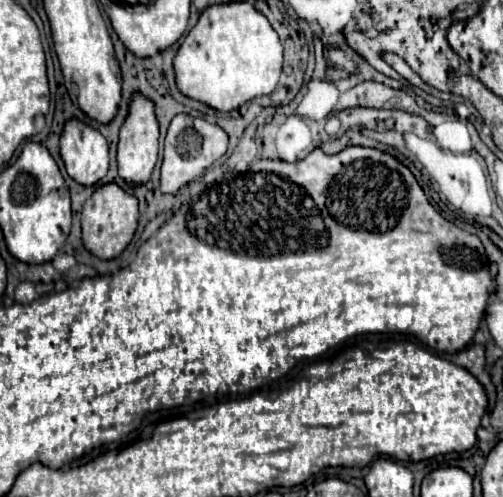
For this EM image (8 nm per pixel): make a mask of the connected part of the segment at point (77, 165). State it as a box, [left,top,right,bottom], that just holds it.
[60,119,108,185]

